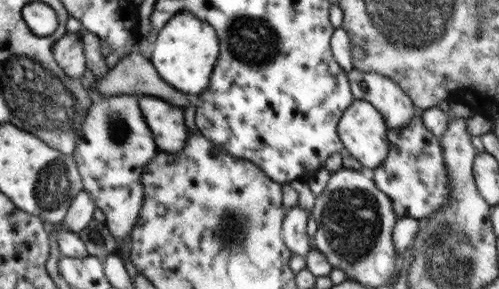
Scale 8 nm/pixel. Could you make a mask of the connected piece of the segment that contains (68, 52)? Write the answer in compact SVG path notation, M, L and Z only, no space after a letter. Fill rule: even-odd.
M66 33L62 39L56 42L53 55L58 66L72 78L83 78L87 68L84 56L84 43L79 34Z

